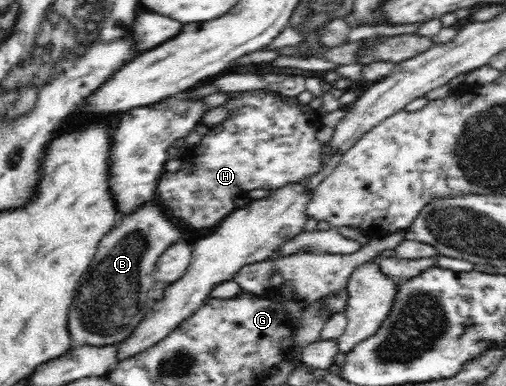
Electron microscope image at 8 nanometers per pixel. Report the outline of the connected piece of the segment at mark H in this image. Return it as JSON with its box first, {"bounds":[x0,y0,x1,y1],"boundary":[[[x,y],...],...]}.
{"bounds":[155,90,322,228],"boundary":[[[262,90],[236,92],[235,98],[225,105],[232,110],[232,117],[222,125],[213,127],[199,146],[184,148],[180,170],[176,173],[164,171],[155,191],[156,199],[165,207],[167,213],[188,228],[216,226],[236,209],[234,199],[246,195],[252,189],[262,187],[271,190],[290,183],[300,183],[322,169],[322,142],[316,138],[316,129],[322,123],[316,111],[312,116],[303,115],[302,111],[286,98]]]}

